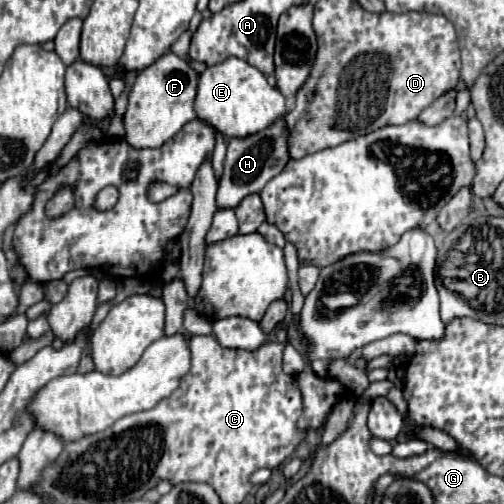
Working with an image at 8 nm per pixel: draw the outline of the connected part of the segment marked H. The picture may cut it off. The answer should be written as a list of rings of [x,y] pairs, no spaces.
[[[277,120],[265,130],[245,136],[245,138],[233,138],[227,142],[227,158],[225,158],[225,172],[219,180],[219,190],[217,190],[217,208],[237,208],[243,198],[251,194],[259,194],[263,186],[277,176],[287,162],[291,160],[289,156],[289,130],[285,120]]]

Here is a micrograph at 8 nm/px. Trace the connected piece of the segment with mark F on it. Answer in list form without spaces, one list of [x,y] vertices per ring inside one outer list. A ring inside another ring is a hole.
[[[167,52],[157,62],[139,72],[133,90],[129,92],[129,104],[123,114],[125,142],[133,148],[161,148],[181,126],[195,118],[193,100],[197,92],[197,72],[179,56]]]

